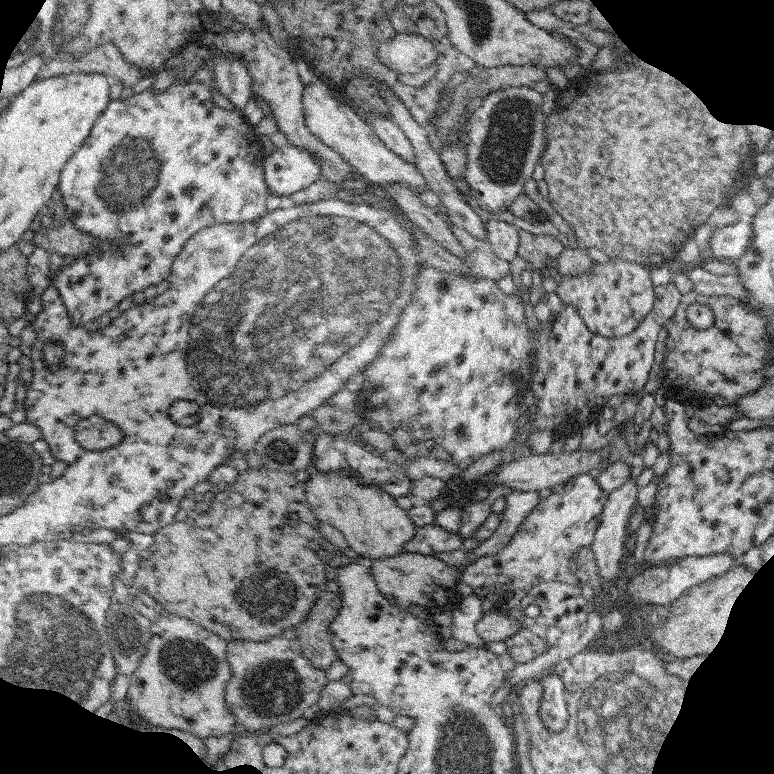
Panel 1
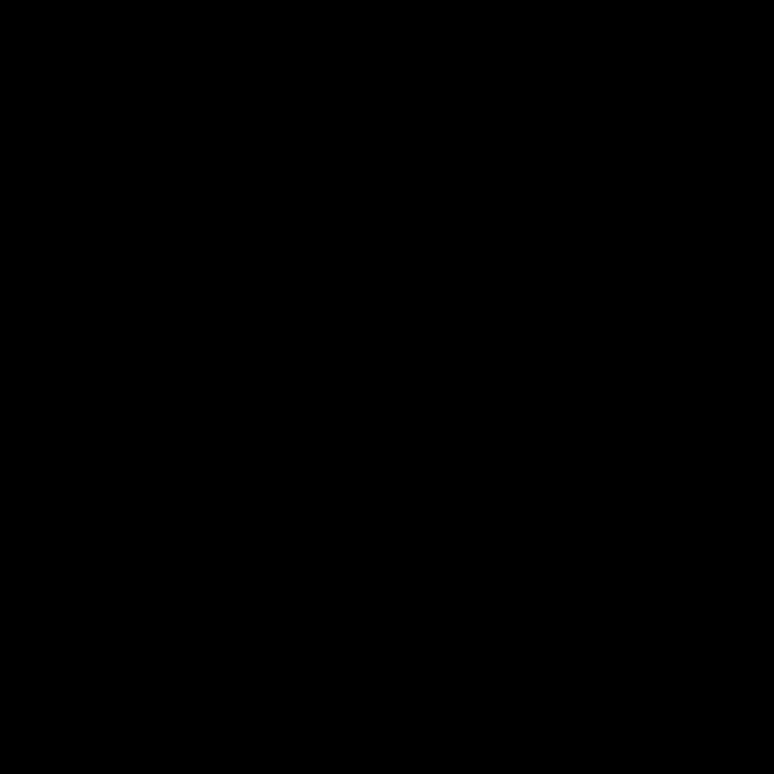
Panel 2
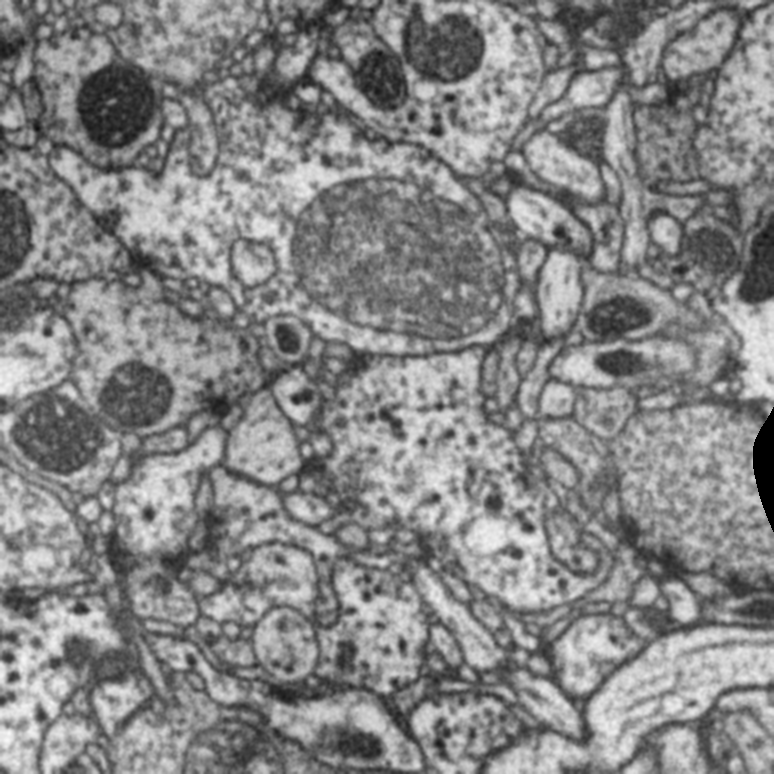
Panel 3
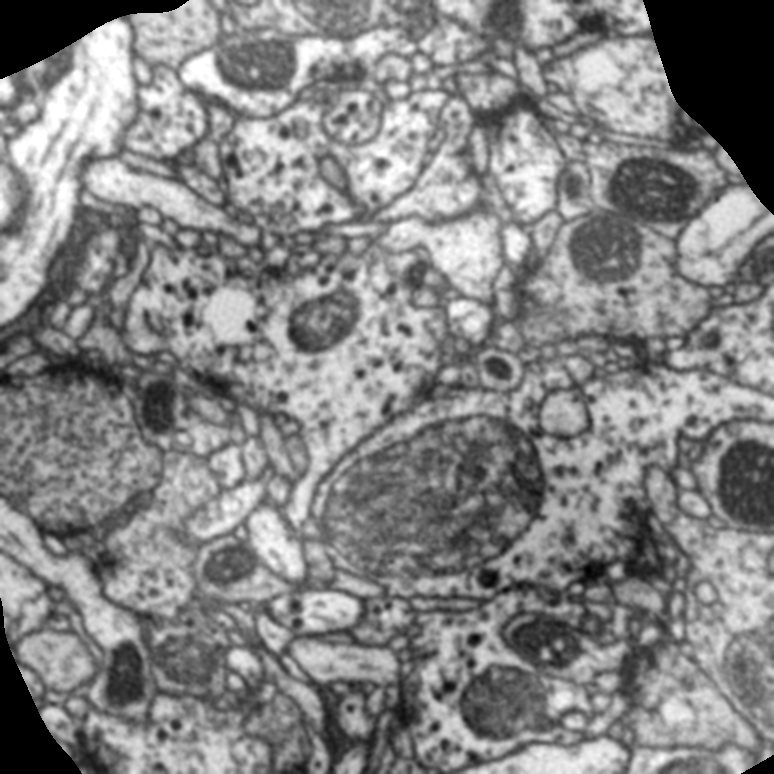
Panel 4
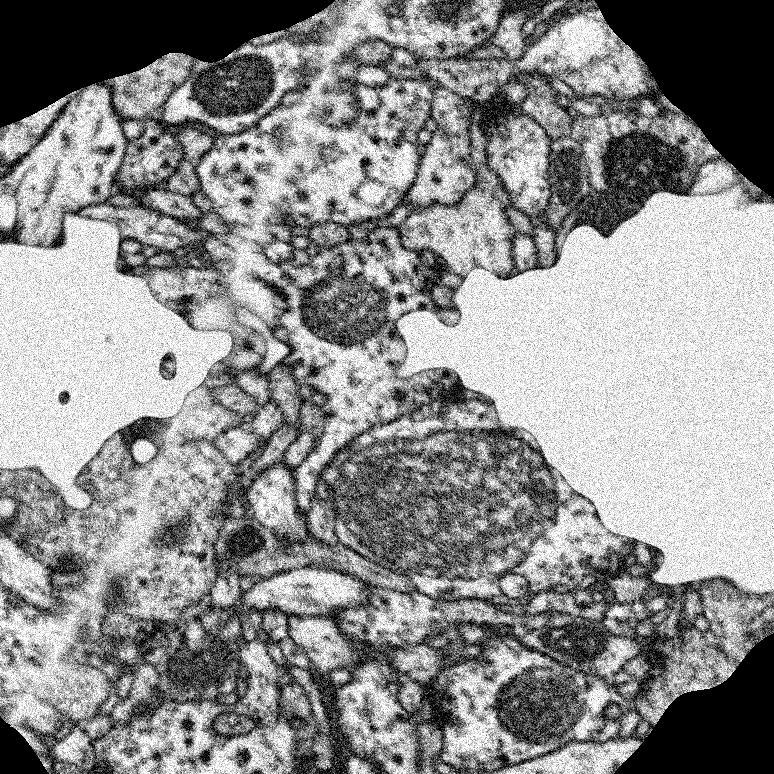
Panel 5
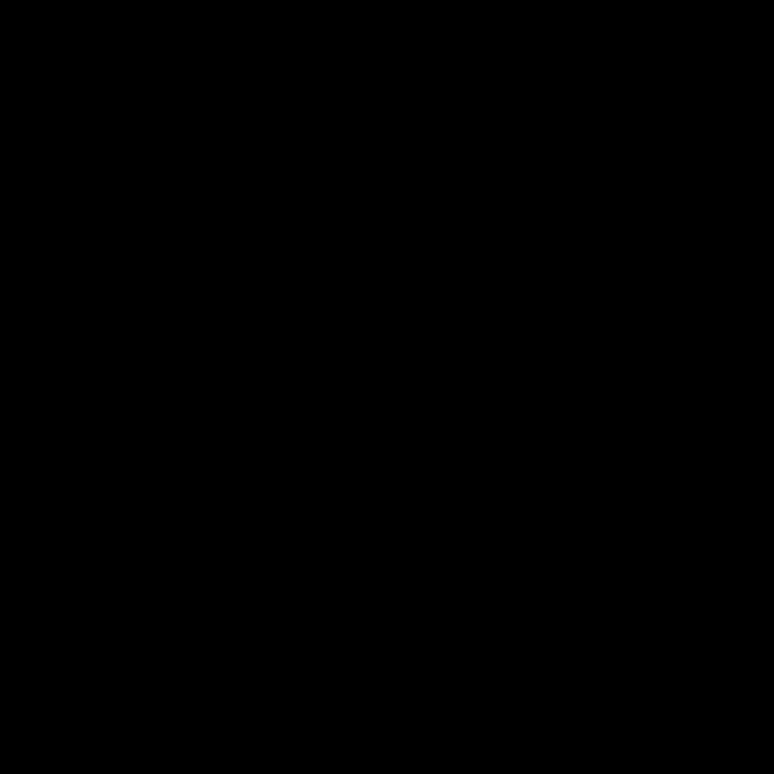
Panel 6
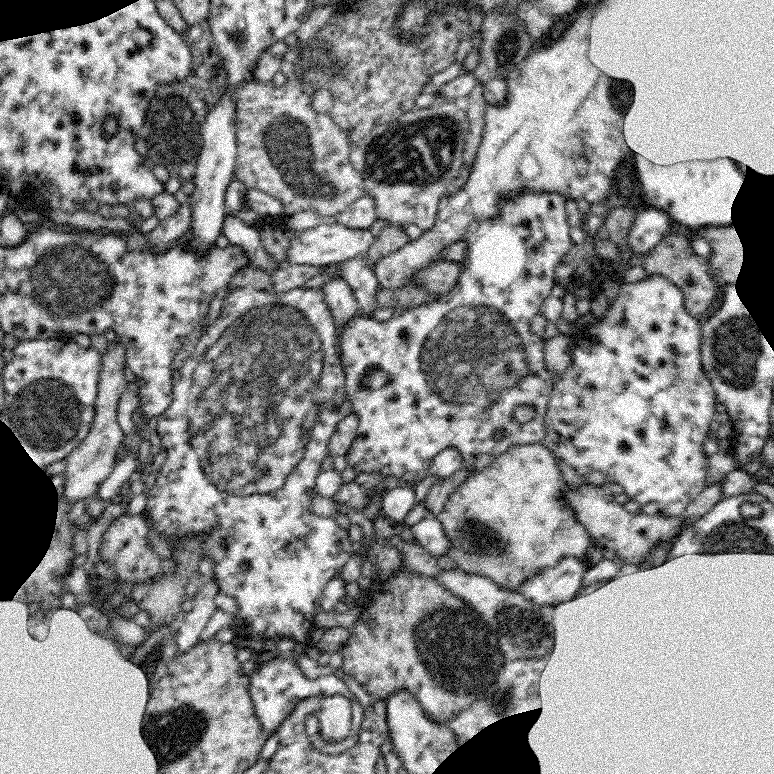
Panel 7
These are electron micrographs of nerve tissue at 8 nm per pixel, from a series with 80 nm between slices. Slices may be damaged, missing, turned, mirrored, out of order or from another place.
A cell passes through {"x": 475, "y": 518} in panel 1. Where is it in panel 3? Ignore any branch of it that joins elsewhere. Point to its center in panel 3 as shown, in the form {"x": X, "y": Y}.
{"x": 307, "y": 508}

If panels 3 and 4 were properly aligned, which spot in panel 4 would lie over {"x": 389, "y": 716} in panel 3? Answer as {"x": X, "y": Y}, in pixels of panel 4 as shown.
{"x": 231, "y": 105}

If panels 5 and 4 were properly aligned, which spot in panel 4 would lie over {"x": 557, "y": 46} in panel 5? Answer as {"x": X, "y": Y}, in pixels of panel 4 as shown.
{"x": 575, "y": 73}

